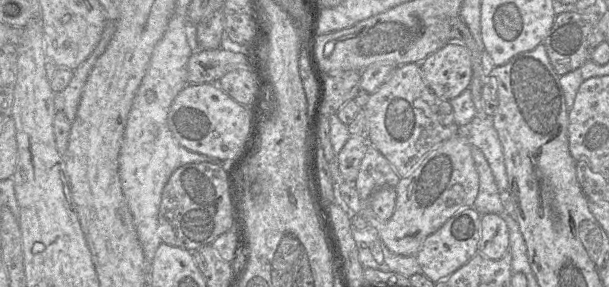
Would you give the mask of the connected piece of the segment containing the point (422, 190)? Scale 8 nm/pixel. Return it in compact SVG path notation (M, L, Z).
M460 131L457 135L443 142L430 151L421 161L415 171L407 178L401 178L396 191L396 207L392 217L382 221L367 202L360 198L355 182L344 181L339 191L345 205L366 220L369 226L375 228L389 251L397 255L416 255L424 240L436 232L444 223L461 209L472 207L479 191L479 175L472 157L473 145L468 137Z

